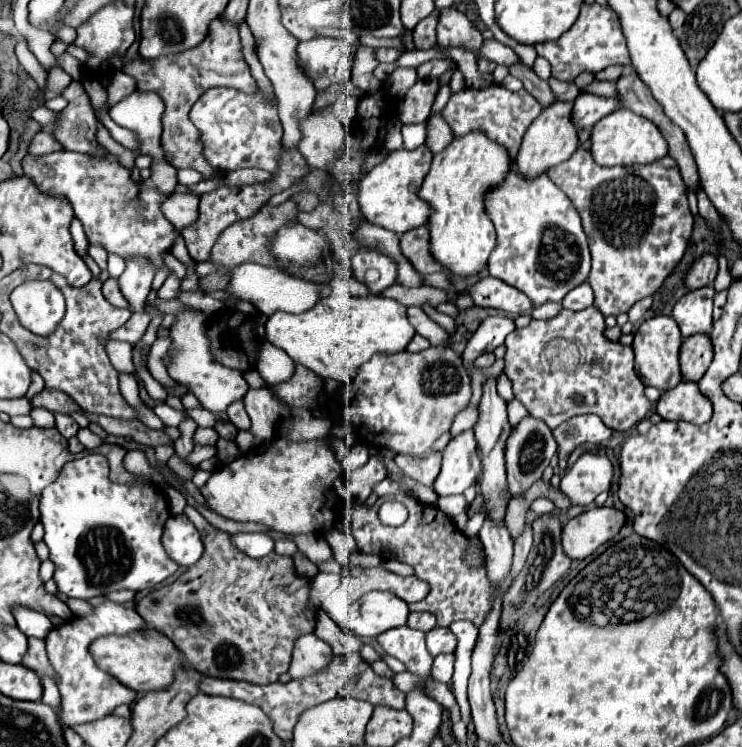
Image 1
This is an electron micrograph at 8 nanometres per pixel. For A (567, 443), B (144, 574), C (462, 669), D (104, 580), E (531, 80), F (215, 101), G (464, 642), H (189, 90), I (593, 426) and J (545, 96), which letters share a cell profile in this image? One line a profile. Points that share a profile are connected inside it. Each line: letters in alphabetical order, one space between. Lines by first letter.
A I
B D
C G
E J
F
H

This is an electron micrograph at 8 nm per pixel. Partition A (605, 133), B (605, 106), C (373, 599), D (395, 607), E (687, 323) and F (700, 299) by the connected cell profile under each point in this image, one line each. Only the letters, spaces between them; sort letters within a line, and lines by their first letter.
A
B
C D
E F

